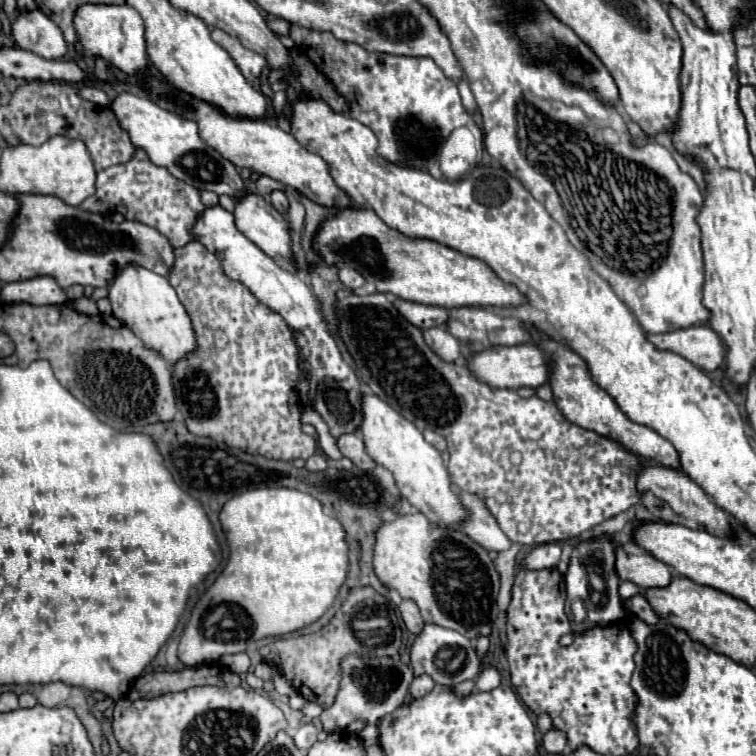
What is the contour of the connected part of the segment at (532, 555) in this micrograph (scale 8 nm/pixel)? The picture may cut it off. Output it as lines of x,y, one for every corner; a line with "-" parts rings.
548,542
548,544
540,544
536,548
532,548
528,552
528,556
524,558
526,566
532,570
540,570
540,568
552,568
560,562
560,544
556,542

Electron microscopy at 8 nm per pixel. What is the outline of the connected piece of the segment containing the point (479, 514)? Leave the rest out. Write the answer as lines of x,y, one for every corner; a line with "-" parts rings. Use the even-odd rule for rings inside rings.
462,492
462,500
464,500
464,506
472,508
472,520
468,520
468,524
464,524
462,530
474,542
484,546
492,554
510,548
510,540
500,530
496,518
492,516
492,512
484,504
484,500
480,496
468,494
468,492

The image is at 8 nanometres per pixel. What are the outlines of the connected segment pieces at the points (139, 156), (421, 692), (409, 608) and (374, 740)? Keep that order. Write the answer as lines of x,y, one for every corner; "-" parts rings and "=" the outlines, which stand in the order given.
136,148
134,156
128,162
98,172
96,188
96,194
86,198
80,204
80,208
98,214
108,214
110,210
116,210
126,220
138,220
142,224
156,228
170,240
174,248
182,248
188,242
196,240
192,228
206,210
206,206
200,200
200,190
186,184
184,180
174,178
168,172
168,168
150,162
148,154
142,148
=
418,676
418,678
414,678
414,682
410,686
410,694
414,698
424,698
432,688
434,688
434,682
430,676
=
404,600
400,604
400,612
402,612
402,618
404,618
404,624
406,624
408,632
420,634
422,628
424,628
424,622
422,622
422,616
420,616
420,608
412,600
=
368,724
364,726
364,730
360,732
360,738
366,746
372,746
372,744
378,744
378,726
376,724

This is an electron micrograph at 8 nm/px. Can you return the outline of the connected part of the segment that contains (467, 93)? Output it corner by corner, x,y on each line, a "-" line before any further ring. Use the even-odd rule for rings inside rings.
462,80
462,82
458,84
458,90
460,90
460,96
462,96
462,106
468,110
468,114
474,116
474,114
478,112
478,104
476,104
476,100
474,100
472,90
468,88
468,82

